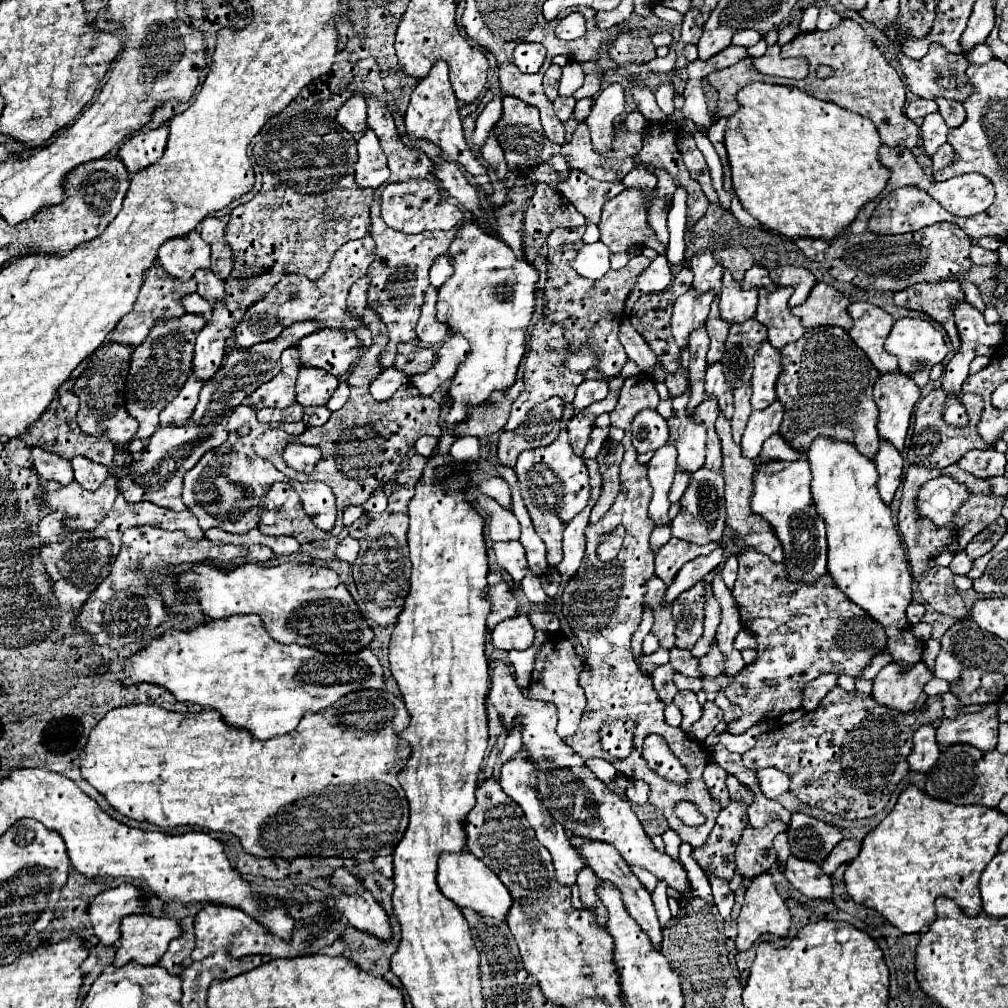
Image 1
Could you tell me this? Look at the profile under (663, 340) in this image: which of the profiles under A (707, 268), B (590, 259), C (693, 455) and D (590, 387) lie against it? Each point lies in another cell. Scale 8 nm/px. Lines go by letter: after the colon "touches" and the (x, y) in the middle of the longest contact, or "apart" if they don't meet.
A: touches (692, 275)
B: apart
C: touches (680, 394)
D: apart

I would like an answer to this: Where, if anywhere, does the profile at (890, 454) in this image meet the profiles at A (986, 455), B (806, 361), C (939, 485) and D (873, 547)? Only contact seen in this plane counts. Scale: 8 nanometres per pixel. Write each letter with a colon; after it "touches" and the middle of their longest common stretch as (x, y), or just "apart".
A: apart
B: touches (877, 451)
C: apart
D: touches (877, 484)

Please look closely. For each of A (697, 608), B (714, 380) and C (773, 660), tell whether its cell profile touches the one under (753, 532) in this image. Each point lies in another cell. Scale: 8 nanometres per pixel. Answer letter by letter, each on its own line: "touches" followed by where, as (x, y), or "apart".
A: apart
B: touches (725, 416)
C: touches (762, 553)

